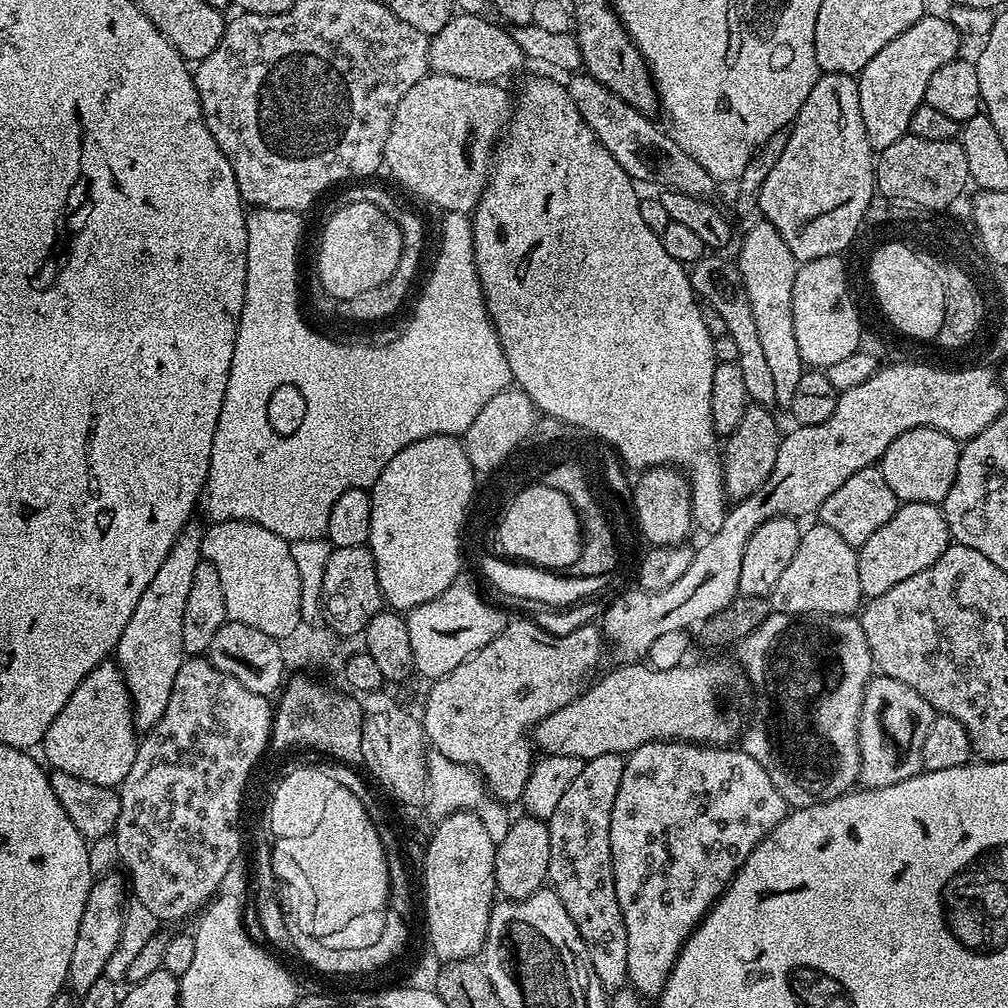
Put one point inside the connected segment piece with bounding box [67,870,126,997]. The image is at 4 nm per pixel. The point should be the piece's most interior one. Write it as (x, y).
(102, 923)

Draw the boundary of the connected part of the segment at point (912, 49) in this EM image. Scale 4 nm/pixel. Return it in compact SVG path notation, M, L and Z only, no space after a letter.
M925 14L918 22L914 22L914 26L910 26L910 30L902 30L902 34L894 38L894 42L886 42L886 46L882 46L882 50L878 50L878 54L874 54L870 62L866 62L866 66L858 74L858 83L862 118L866 122L866 134L873 149L894 146L898 138L909 135L910 118L914 115L914 110L918 110L918 106L924 103L926 86L934 70L938 70L938 66L946 66L946 62L955 60L961 55L960 43L962 43L960 32L948 19L943 15Z

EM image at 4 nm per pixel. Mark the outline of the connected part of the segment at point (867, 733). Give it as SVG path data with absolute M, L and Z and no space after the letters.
M879 674L868 681L862 698L862 714L858 726L860 743L860 777L859 783L865 788L894 786L906 782L924 771L922 766L922 746L926 742L926 733L930 722L934 722L937 712L930 702L910 690L906 682Z

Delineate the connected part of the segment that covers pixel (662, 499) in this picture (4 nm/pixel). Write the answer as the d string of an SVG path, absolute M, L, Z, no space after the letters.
M675 466L662 468L646 468L635 477L630 504L636 507L636 524L640 532L652 546L667 546L670 544L683 544L689 538L688 531L693 531L692 518L692 489L688 486L688 477Z

